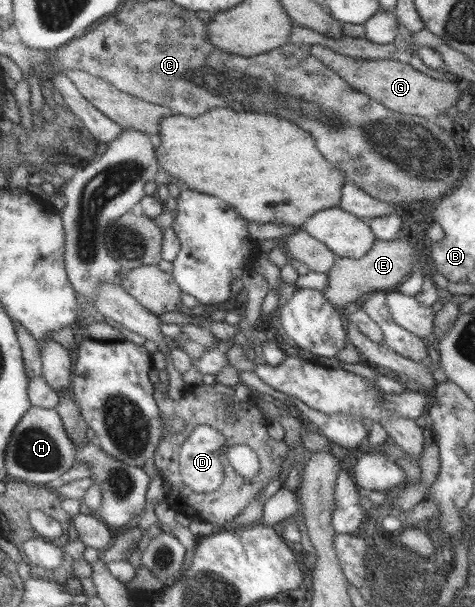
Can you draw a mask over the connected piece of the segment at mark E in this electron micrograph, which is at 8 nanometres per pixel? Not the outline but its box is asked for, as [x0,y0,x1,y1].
[321,239,423,308]

